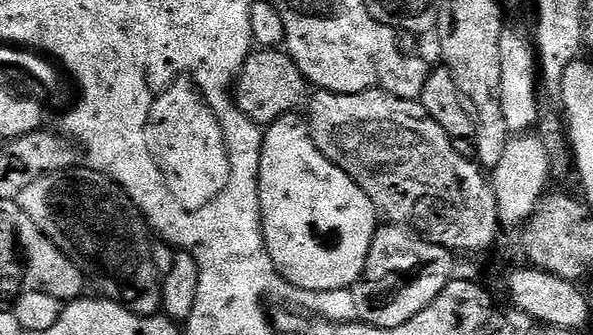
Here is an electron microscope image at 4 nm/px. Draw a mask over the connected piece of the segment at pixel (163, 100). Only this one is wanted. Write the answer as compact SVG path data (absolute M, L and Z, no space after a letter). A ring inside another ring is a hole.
M180 79L154 98L145 123L148 151L157 160L171 195L185 211L198 211L217 199L230 177L230 161L222 129L214 110L207 106L194 84Z

